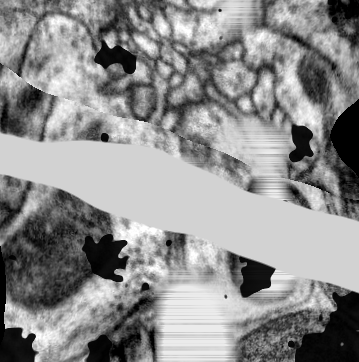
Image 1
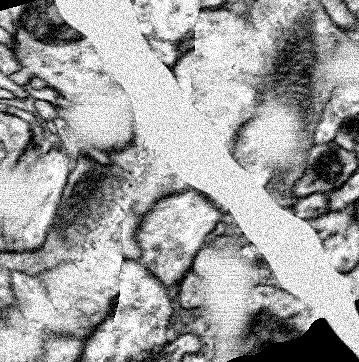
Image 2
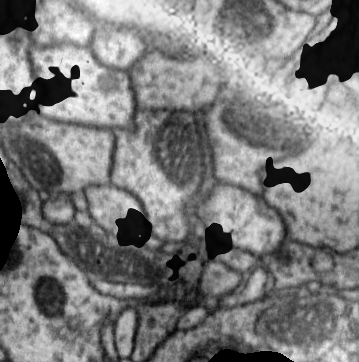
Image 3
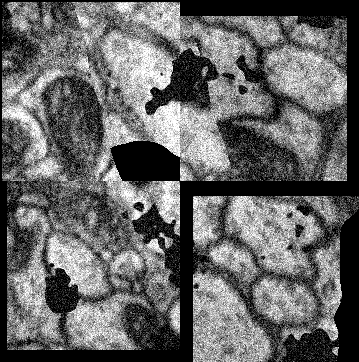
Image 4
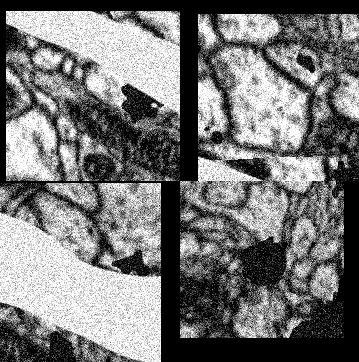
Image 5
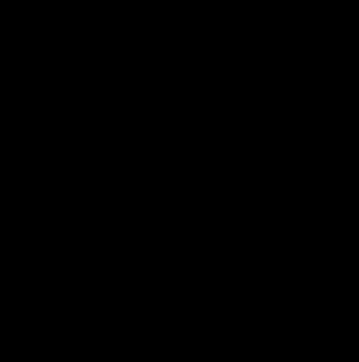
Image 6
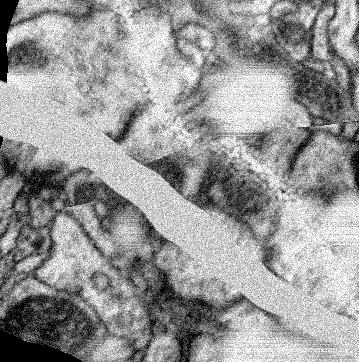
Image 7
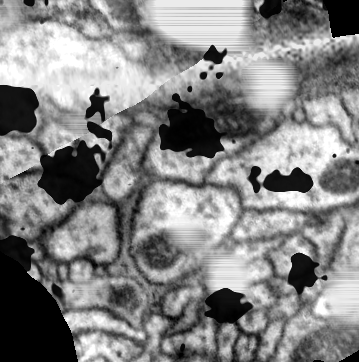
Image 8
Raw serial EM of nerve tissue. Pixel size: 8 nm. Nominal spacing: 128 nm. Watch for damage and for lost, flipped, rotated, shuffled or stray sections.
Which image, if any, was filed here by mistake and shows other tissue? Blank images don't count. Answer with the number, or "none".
1

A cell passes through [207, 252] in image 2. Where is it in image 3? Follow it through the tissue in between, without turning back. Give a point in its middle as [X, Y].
[59, 211]

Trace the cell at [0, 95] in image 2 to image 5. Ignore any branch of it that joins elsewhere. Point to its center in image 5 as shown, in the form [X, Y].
[305, 233]

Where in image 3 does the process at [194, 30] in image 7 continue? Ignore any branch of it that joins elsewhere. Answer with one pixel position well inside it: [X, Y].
[218, 280]

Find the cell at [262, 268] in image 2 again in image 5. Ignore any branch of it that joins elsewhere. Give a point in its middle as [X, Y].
[32, 139]

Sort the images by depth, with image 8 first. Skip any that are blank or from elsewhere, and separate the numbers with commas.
8, 4, 3, 7, 5, 2

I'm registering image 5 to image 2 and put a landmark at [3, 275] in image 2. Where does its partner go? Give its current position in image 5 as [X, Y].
[331, 65]

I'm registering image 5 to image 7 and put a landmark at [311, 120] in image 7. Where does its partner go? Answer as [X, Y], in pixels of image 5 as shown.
[75, 72]

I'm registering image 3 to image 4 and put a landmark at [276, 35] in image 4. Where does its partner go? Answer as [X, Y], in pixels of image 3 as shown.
[253, 249]

